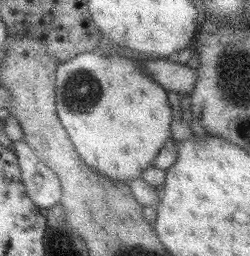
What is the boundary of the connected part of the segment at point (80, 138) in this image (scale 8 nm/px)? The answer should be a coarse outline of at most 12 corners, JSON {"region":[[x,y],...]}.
{"region":[[137,60],[60,62],[56,117],[79,158],[128,183],[175,118]]}

